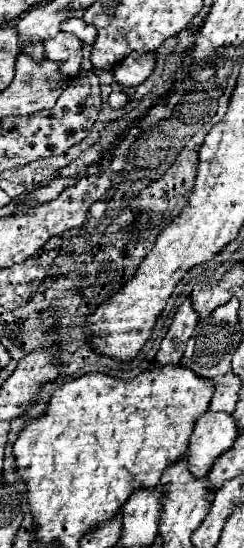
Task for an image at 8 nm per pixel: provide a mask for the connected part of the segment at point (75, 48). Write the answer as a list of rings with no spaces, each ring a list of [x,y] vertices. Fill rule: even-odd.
[[[58,32],[56,38],[44,40],[44,48],[46,48],[44,56],[48,60],[64,62],[64,66],[60,68],[62,74],[76,76],[80,72],[80,64],[82,64],[82,42],[74,34]]]

